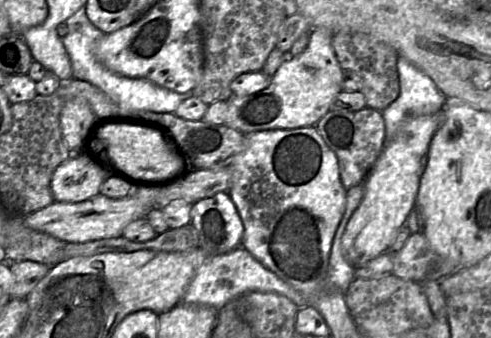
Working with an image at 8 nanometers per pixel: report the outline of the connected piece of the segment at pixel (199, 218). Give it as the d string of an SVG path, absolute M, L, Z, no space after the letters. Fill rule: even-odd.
M218 192L191 207L190 224L198 235L198 247L208 255L222 255L241 246L244 227L227 192Z

